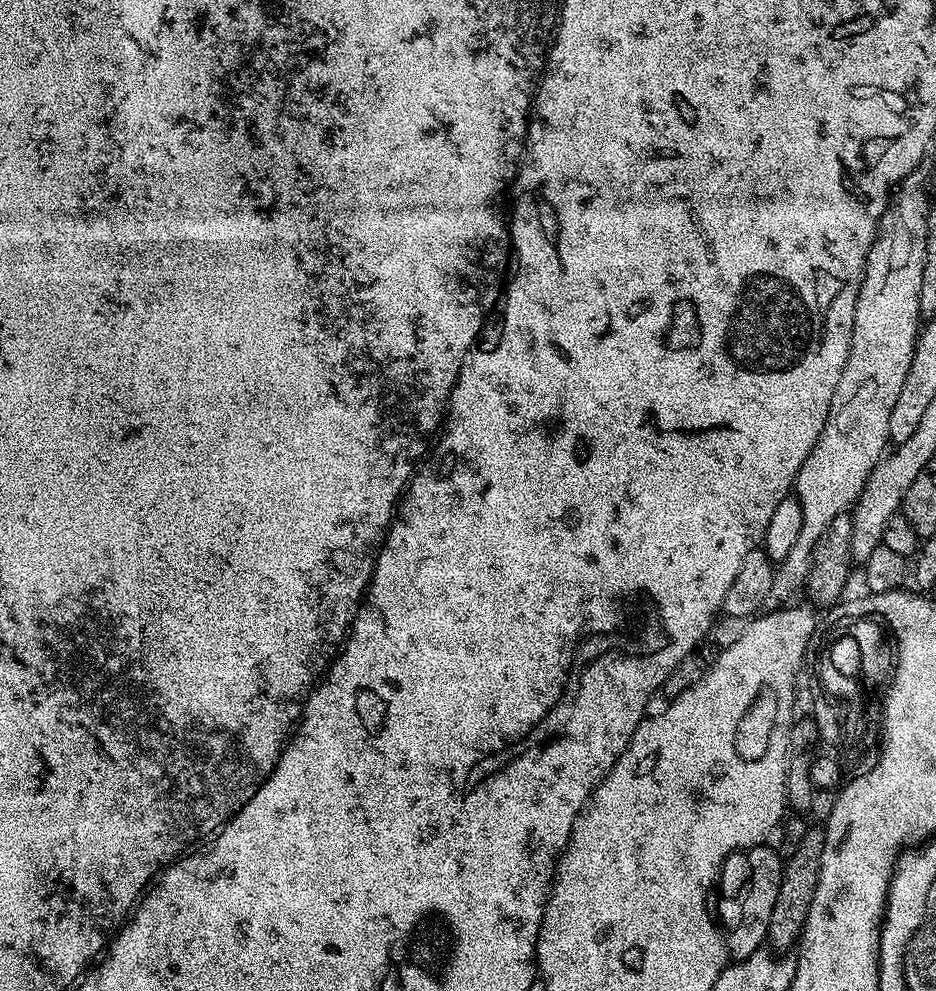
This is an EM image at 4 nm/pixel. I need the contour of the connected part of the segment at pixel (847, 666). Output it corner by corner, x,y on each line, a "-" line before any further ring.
832,626
832,632
838,632
838,666
836,658
820,658
820,635
817,632
806,653
806,672
812,675
812,688
816,691
811,715
820,731
821,741
832,747
840,763
842,787
852,788
856,780
872,776
872,771
879,765
879,750
888,739
884,719
890,704
888,691
893,683
886,680
878,686
870,686
864,674
864,654
858,640
838,626

